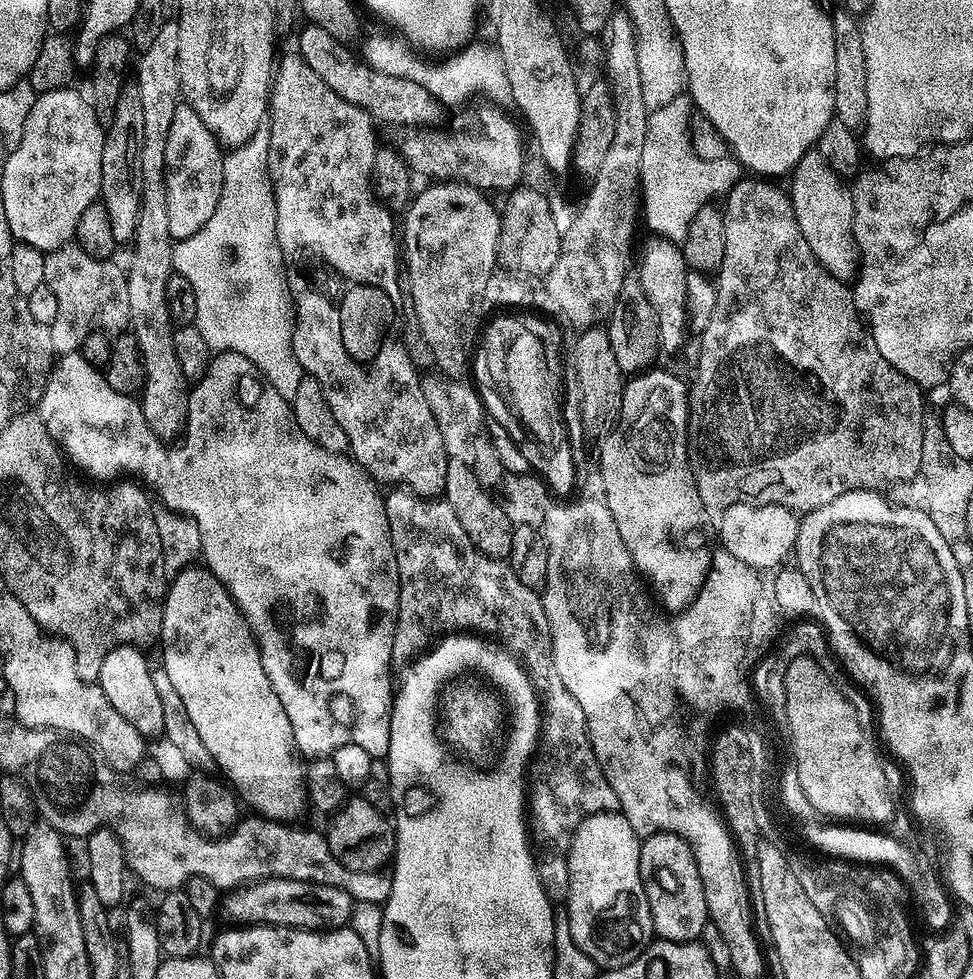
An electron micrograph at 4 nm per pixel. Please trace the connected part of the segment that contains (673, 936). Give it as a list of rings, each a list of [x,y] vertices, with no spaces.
[[[673,832],[645,835],[640,842],[640,877],[650,906],[653,933],[659,939],[679,944],[699,941],[710,921],[698,862],[694,862],[688,843]]]

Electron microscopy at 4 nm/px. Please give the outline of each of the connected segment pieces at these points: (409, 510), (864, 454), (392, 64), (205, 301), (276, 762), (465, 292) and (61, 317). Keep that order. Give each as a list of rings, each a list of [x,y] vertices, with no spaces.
[[[403,486],[397,487],[389,496],[383,497],[384,513],[386,514],[386,522],[388,523],[388,537],[392,543],[392,553],[396,559],[396,573],[400,579],[400,601],[396,604],[396,626],[394,629],[397,637],[404,636],[404,640],[408,644],[412,644],[416,640],[416,636],[424,636],[427,632],[432,632],[435,628],[444,628],[440,630],[475,630],[480,634],[489,634],[493,632],[495,639],[499,641],[505,649],[520,650],[519,659],[522,661],[523,667],[526,669],[527,675],[532,677],[533,684],[536,685],[537,693],[542,697],[542,720],[546,725],[546,739],[543,741],[544,758],[534,776],[534,780],[530,782],[530,787],[526,792],[526,808],[530,813],[530,836],[536,845],[534,848],[534,861],[536,863],[536,873],[540,879],[540,885],[544,887],[544,893],[549,900],[553,902],[564,902],[568,898],[568,883],[570,882],[570,870],[568,869],[568,851],[570,850],[570,842],[572,835],[578,825],[588,816],[593,816],[599,812],[615,812],[619,809],[618,794],[614,794],[614,790],[610,786],[610,782],[606,782],[606,774],[602,770],[602,766],[598,762],[598,758],[594,754],[592,744],[588,740],[588,727],[586,726],[586,718],[582,714],[582,706],[578,706],[578,702],[566,690],[566,686],[562,686],[562,678],[558,678],[558,670],[554,670],[554,658],[552,657],[552,645],[545,642],[549,639],[548,635],[548,619],[546,618],[546,610],[541,593],[537,589],[526,586],[519,578],[518,574],[514,574],[511,563],[504,560],[495,560],[486,554],[482,554],[475,546],[474,542],[470,542],[470,538],[466,538],[466,530],[462,530],[462,522],[458,522],[458,514],[454,514],[454,510],[449,506],[447,500],[443,498],[429,498],[421,496]]]
[[[747,178],[737,180],[734,187],[726,193],[726,199],[723,201],[725,204],[722,204],[725,249],[722,250],[722,262],[718,269],[720,277],[715,277],[714,280],[716,286],[716,305],[714,306],[714,314],[710,314],[710,322],[706,322],[706,330],[699,333],[700,361],[696,364],[696,377],[690,380],[690,387],[688,389],[688,460],[692,463],[694,482],[698,486],[698,494],[702,498],[705,509],[712,510],[712,508],[716,508],[715,510],[723,510],[735,504],[777,504],[778,506],[786,506],[797,514],[803,514],[805,512],[813,512],[815,508],[826,506],[826,502],[834,502],[834,498],[842,498],[842,494],[847,492],[884,490],[887,484],[907,485],[915,478],[922,466],[922,434],[924,433],[924,417],[926,415],[926,409],[924,409],[925,393],[919,384],[915,384],[913,380],[908,380],[906,374],[894,370],[894,366],[890,366],[890,362],[886,362],[886,358],[882,358],[882,354],[878,354],[878,346],[874,346],[872,333],[868,331],[865,321],[860,313],[856,311],[856,304],[852,300],[852,288],[845,281],[834,278],[834,274],[830,274],[824,269],[822,262],[818,262],[818,258],[814,258],[814,250],[810,250],[810,245],[807,244],[806,238],[802,238],[802,230],[798,230],[798,218],[794,218],[791,195],[785,189],[783,192],[782,189],[775,188],[772,185],[775,183],[769,182],[767,179],[748,179],[752,180],[747,180]]]
[[[372,36],[368,41],[365,39],[364,53],[362,59],[364,63],[374,70],[394,74],[394,78],[408,78],[416,80],[429,94],[436,92],[444,100],[456,100],[459,96],[468,96],[471,92],[486,92],[495,101],[511,101],[510,86],[506,82],[506,72],[502,66],[502,58],[498,50],[491,43],[475,44],[469,42],[459,49],[449,60],[444,60],[436,69],[428,68],[424,60],[415,60],[412,56],[396,57],[396,44],[388,36]]]
[[[261,126],[255,134],[246,141],[237,143],[236,148],[230,151],[224,157],[224,181],[222,182],[222,198],[218,198],[218,210],[214,210],[214,214],[210,214],[210,220],[204,226],[197,229],[196,232],[190,234],[184,239],[177,239],[172,246],[172,266],[177,277],[180,276],[184,280],[188,280],[188,284],[192,287],[192,300],[196,303],[196,319],[194,325],[201,332],[202,336],[208,343],[213,353],[217,352],[237,352],[242,354],[242,358],[250,358],[250,362],[254,362],[254,366],[264,375],[265,380],[270,382],[270,386],[274,386],[274,390],[278,390],[278,394],[282,394],[282,398],[292,401],[294,394],[298,390],[298,382],[302,382],[302,378],[306,375],[304,368],[298,362],[298,358],[294,358],[294,346],[292,345],[292,326],[294,323],[294,309],[292,301],[288,295],[288,283],[286,282],[286,274],[284,273],[284,263],[282,262],[282,250],[278,246],[278,238],[276,237],[276,201],[272,198],[272,176],[268,172],[268,147],[270,146],[270,138],[268,137],[267,127]]]
[[[189,566],[173,575],[163,601],[158,641],[159,647],[164,647],[162,666],[174,690],[178,690],[178,698],[182,698],[182,706],[194,724],[194,730],[198,730],[198,738],[202,738],[206,750],[212,755],[212,764],[224,771],[223,779],[245,805],[248,803],[252,807],[249,809],[253,813],[268,820],[295,821],[295,816],[306,808],[302,766],[300,768],[296,762],[298,756],[282,702],[278,702],[278,694],[274,694],[270,678],[266,678],[266,670],[262,670],[256,635],[239,606],[224,583],[204,566]]]
[[[432,182],[432,183],[429,183],[429,185],[430,185],[429,188],[422,189],[420,193],[418,193],[417,191],[415,195],[411,197],[411,203],[402,212],[402,218],[404,218],[404,236],[402,232],[402,264],[403,264],[403,267],[406,269],[406,292],[407,292],[407,295],[408,295],[408,292],[410,295],[412,295],[412,308],[414,311],[416,311],[416,320],[414,320],[414,324],[415,324],[415,327],[419,328],[420,333],[422,333],[422,335],[424,335],[424,337],[426,338],[426,342],[430,346],[430,350],[432,351],[432,353],[434,354],[434,358],[436,359],[436,368],[439,369],[439,371],[443,373],[443,375],[447,377],[447,379],[449,380],[463,381],[465,377],[469,375],[469,372],[470,372],[470,356],[469,354],[467,356],[467,354],[464,353],[464,340],[462,337],[460,337],[460,327],[463,326],[464,315],[466,315],[467,312],[471,310],[472,303],[475,302],[476,296],[478,300],[478,297],[481,295],[481,293],[483,293],[484,287],[486,286],[486,278],[490,278],[490,274],[494,271],[497,271],[498,264],[496,264],[496,256],[498,260],[498,253],[500,252],[500,212],[498,211],[497,205],[495,208],[495,206],[492,205],[490,201],[488,201],[491,199],[489,199],[489,197],[485,195],[485,193],[481,192],[480,189],[474,187],[474,185],[472,184],[466,184],[463,182]]]
[[[75,242],[66,243],[45,255],[44,282],[50,286],[50,290],[54,290],[54,298],[58,298],[58,314],[50,325],[57,354],[77,351],[86,334],[91,332],[99,330],[109,334],[120,334],[129,327],[130,297],[126,291],[128,273],[121,265],[119,268],[114,261],[112,258],[106,260],[94,258],[86,254],[86,250],[82,250]]]

